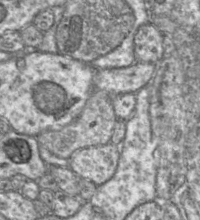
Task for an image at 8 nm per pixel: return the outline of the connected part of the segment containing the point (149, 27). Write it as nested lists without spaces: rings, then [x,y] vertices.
[[[150,23],[141,25],[134,36],[137,62],[157,64],[164,59],[164,34]]]

